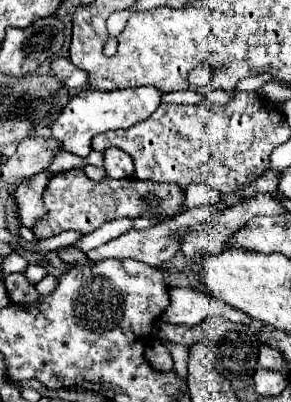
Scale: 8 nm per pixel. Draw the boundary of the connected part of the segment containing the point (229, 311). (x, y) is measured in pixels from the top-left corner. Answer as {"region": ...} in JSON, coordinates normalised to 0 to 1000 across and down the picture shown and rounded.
{"region":[[[581,716],[581,761],[560,776],[560,796],[588,806],[629,811],[684,811],[711,786],[773,786],[794,801],[828,801],[863,811],[863,791],[801,761],[780,761],[759,746],[725,741],[704,726],[677,726],[656,716]]]}

